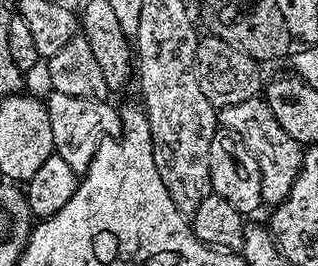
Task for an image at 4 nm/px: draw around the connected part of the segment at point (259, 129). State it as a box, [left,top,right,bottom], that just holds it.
[218,97,302,205]

